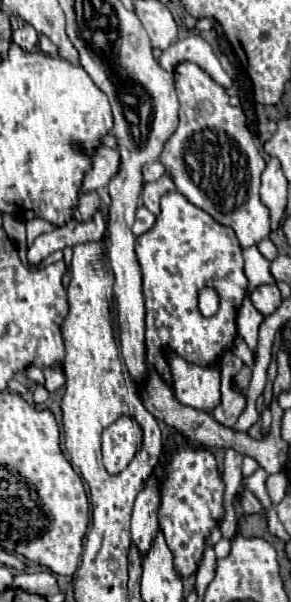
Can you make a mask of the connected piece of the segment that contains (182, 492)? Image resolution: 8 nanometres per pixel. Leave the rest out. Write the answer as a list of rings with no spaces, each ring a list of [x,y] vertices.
[[[172,433],[164,449],[172,451],[172,457],[166,467],[166,481],[162,483],[162,505],[158,511],[158,523],[176,557],[176,571],[180,573],[180,577],[184,577],[196,571],[198,561],[202,559],[204,541],[210,529],[216,527],[222,517],[224,481],[212,453],[186,445],[182,435]]]

